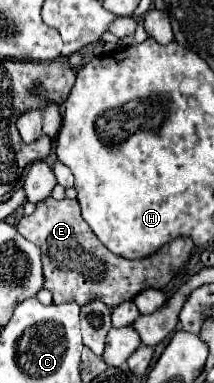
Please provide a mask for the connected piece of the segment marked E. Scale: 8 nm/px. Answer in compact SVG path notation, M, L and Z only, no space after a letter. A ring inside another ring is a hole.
M47 198L39 202L37 210L31 216L23 216L17 222L17 230L21 236L25 236L27 240L35 242L41 248L45 288L53 292L55 304L77 302L79 306L85 306L93 300L101 300L109 308L115 308L125 300L133 300L145 288L163 288L193 250L191 238L185 238L183 252L177 258L171 256L169 246L163 246L153 256L141 260L123 260L121 256L113 254L99 242L99 238L93 234L87 222L81 218L79 202L69 198L63 200ZM81 254L87 254L91 258L91 274L83 272L85 260L77 258Z

